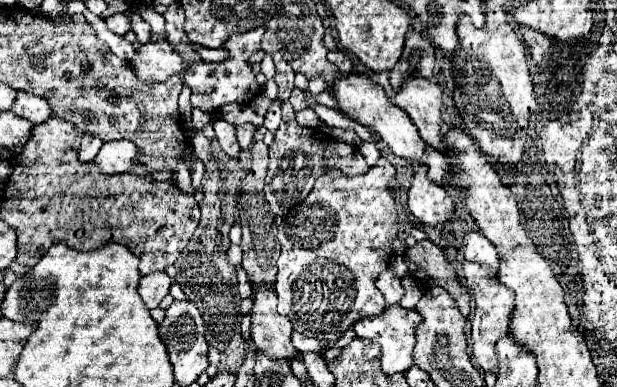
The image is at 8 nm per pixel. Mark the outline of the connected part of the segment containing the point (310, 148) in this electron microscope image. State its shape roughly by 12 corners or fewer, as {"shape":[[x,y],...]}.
{"shape":[[285,101],[265,199],[285,215],[329,169],[369,165],[355,145],[295,121]]}

